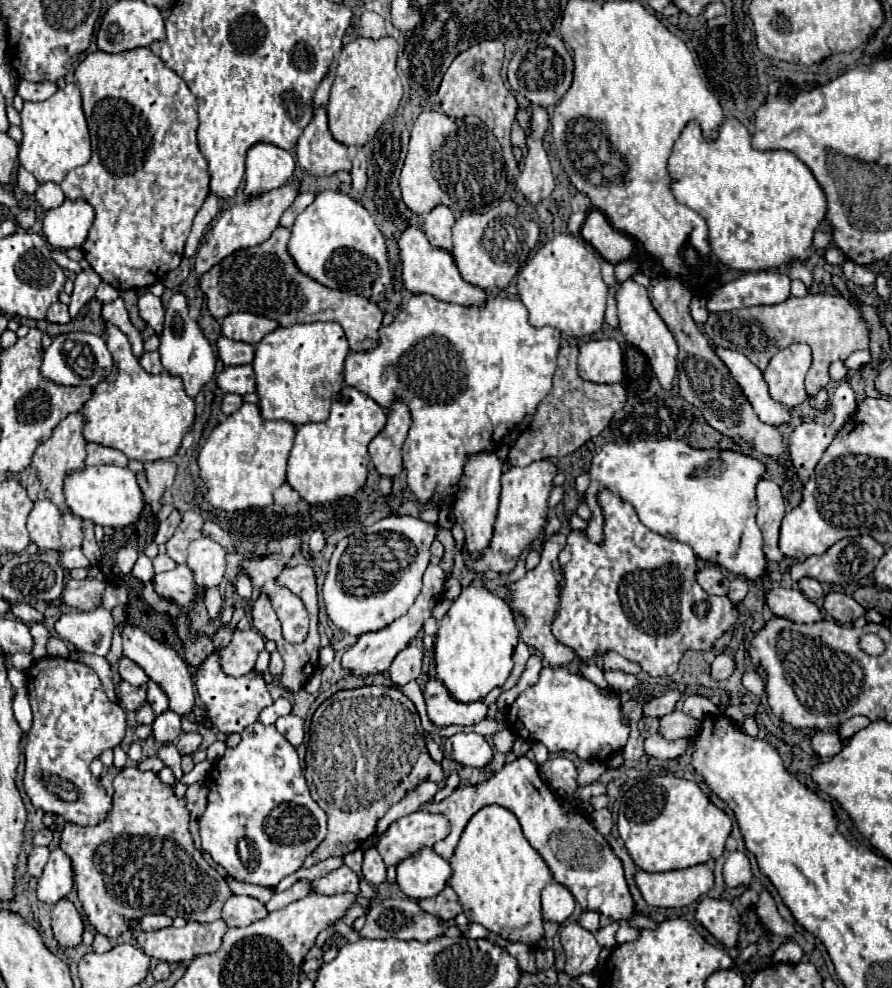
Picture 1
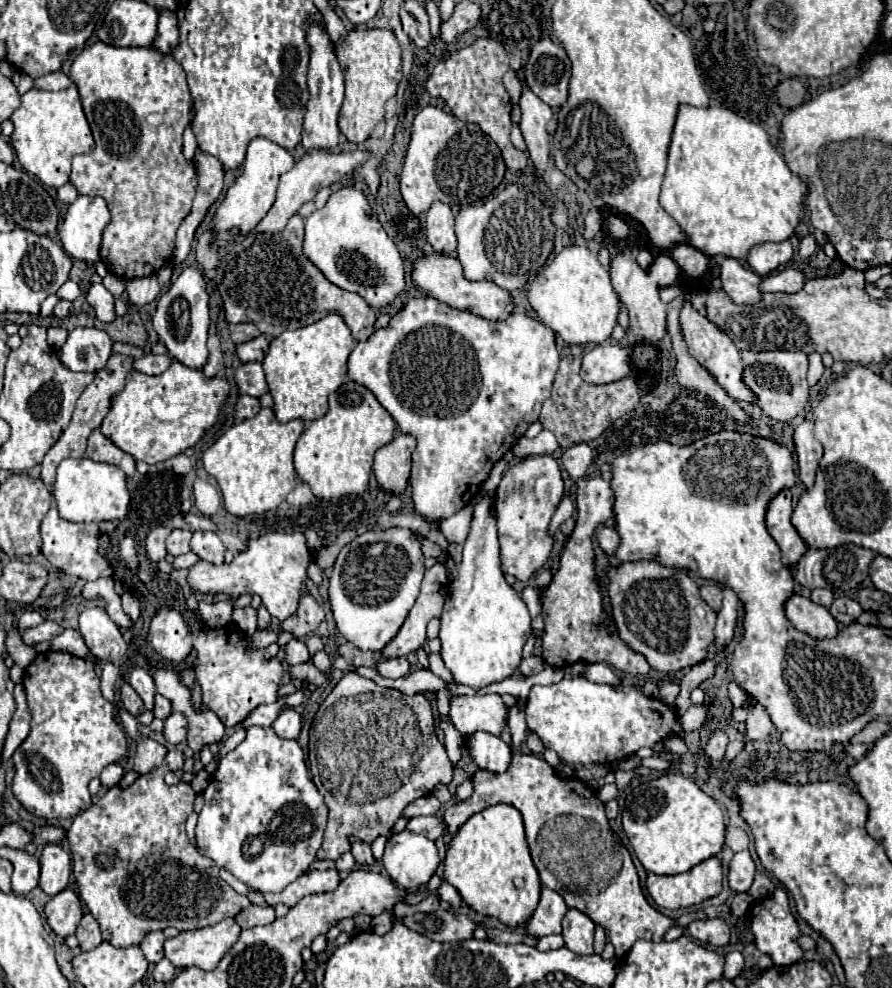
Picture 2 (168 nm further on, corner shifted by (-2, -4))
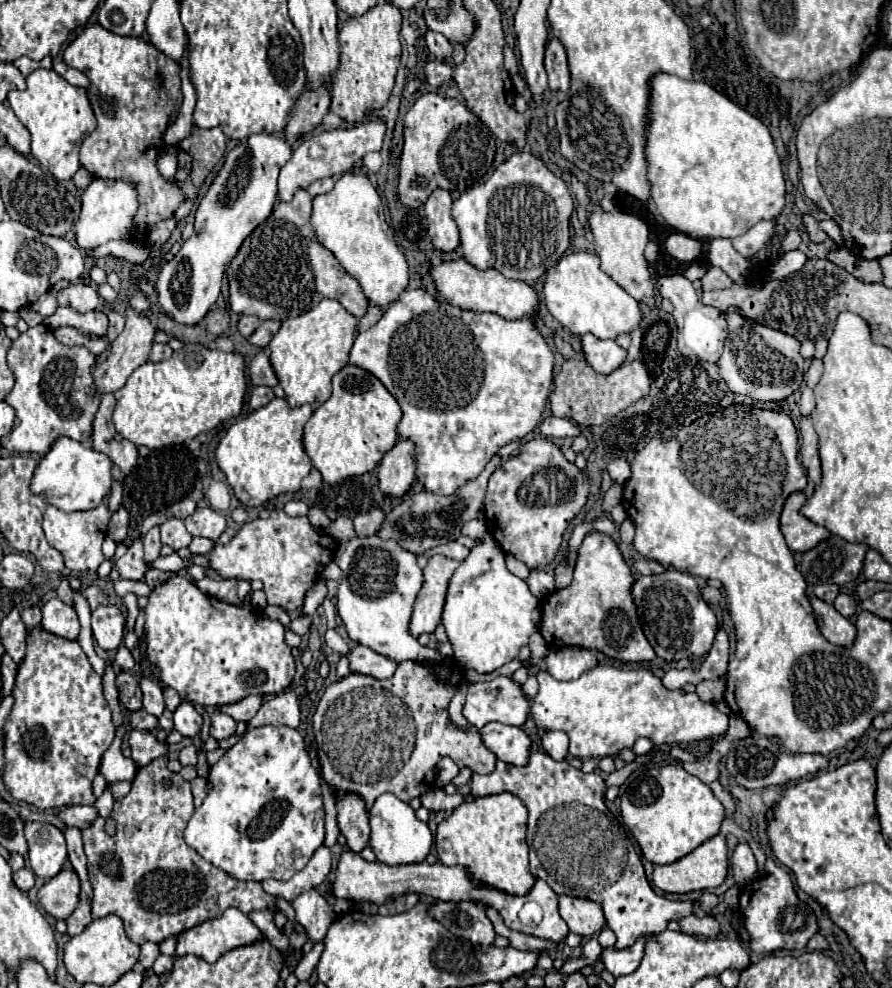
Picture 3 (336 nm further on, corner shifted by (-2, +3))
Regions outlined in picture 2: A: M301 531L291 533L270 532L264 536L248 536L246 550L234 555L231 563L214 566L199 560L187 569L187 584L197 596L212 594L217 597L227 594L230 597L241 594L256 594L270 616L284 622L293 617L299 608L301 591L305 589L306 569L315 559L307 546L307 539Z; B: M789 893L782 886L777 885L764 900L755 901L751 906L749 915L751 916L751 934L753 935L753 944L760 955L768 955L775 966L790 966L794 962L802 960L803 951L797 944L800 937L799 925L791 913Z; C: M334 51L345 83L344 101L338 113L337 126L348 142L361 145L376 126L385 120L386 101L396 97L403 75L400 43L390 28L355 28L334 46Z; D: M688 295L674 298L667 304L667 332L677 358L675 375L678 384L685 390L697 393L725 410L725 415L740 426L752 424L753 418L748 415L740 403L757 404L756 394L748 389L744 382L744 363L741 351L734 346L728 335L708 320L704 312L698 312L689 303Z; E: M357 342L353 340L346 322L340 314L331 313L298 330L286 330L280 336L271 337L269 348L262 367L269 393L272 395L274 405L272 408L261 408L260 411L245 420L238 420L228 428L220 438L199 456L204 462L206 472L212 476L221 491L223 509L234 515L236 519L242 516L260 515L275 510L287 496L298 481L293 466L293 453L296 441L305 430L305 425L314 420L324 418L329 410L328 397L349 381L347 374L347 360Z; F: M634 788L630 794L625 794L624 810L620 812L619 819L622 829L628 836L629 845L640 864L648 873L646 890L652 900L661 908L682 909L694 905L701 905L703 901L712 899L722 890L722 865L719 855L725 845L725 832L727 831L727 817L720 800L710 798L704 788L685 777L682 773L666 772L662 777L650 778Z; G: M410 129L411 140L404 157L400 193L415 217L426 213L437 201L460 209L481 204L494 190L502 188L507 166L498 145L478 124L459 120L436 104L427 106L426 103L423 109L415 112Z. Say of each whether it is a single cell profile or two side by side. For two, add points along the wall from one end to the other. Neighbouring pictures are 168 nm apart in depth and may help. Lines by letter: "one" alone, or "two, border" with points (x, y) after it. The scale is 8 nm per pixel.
A: one
B: one
C: one
D: two, border (688, 302), (681, 307), (678, 316), (684, 344), (688, 352), (738, 401)
E: two, border (272, 408), (274, 416), (281, 422), (298, 418), (305, 424)
F: two, border (718, 857), (708, 857), (682, 873), (648, 873)
G: one

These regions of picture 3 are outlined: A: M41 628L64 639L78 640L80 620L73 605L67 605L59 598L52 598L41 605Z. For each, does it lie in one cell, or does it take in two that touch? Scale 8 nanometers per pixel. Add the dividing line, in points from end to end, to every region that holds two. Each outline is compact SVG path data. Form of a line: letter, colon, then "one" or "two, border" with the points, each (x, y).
A: one

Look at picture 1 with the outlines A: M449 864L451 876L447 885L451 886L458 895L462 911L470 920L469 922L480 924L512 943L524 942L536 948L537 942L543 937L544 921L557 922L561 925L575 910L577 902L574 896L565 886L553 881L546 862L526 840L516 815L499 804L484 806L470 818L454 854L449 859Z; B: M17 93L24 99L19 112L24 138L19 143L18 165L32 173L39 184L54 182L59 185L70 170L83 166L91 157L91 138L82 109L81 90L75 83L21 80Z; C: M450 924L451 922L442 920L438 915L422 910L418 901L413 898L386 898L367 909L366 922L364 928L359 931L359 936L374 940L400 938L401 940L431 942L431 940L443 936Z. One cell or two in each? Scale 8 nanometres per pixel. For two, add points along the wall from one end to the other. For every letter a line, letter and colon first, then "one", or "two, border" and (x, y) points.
A: two, border (552, 881), (540, 892), (541, 918), (543, 921)
B: two, border (60, 82), (57, 90), (52, 95), (37, 101), (24, 101)
C: one

